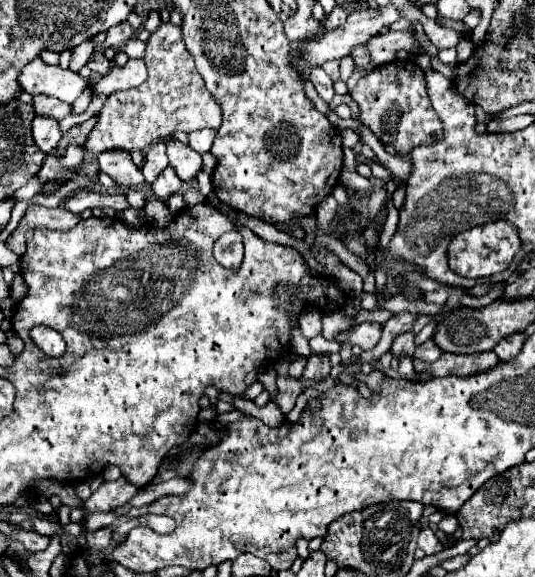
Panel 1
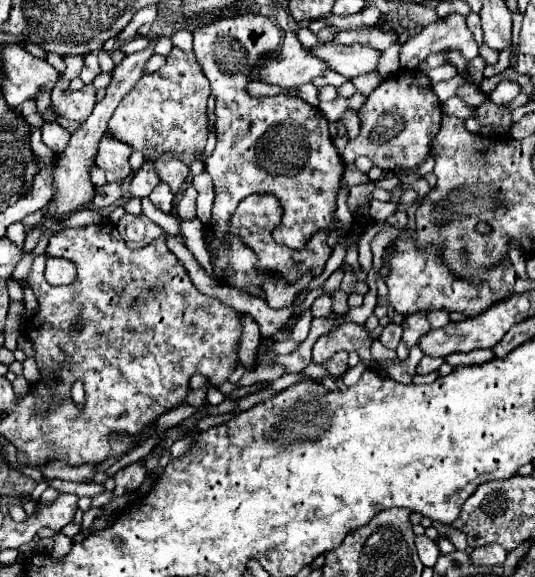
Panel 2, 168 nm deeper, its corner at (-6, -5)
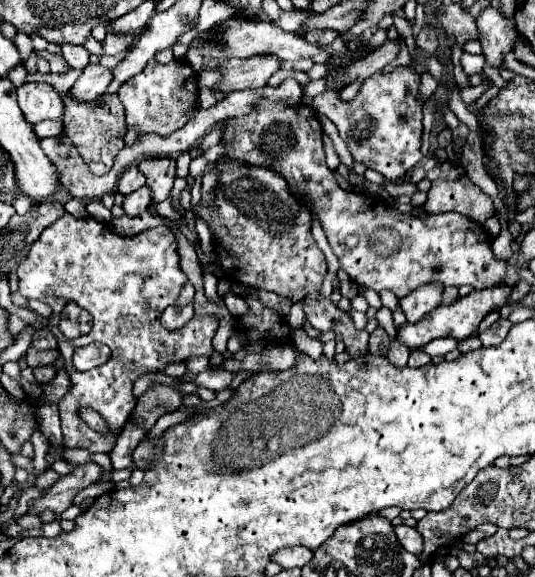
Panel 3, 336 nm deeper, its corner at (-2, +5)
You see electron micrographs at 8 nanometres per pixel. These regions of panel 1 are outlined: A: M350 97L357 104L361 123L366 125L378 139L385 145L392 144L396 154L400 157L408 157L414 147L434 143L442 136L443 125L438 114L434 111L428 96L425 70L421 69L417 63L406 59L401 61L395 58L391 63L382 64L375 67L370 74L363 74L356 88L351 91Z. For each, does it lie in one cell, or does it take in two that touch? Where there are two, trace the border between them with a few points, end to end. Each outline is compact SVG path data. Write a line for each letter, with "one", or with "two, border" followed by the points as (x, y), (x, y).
A: one

